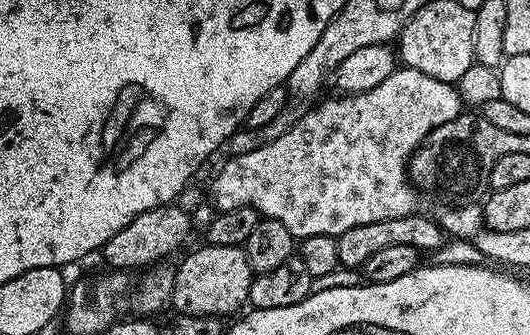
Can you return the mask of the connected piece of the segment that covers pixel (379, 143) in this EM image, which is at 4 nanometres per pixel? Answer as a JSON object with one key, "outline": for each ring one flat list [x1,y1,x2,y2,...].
{"outline":[[399,68,384,84,376,84,376,88,363,94,334,97,338,98,319,101,315,110,307,109,280,140,272,140,272,144,264,144,256,152,244,152,244,156,227,157,222,171,214,178,214,210,250,206,261,217,280,220,298,240,321,234,337,236,360,224,376,224,385,218,415,213,416,194,408,181,408,159,436,127,463,113,464,103,457,89,451,83,424,76,419,70]]}

